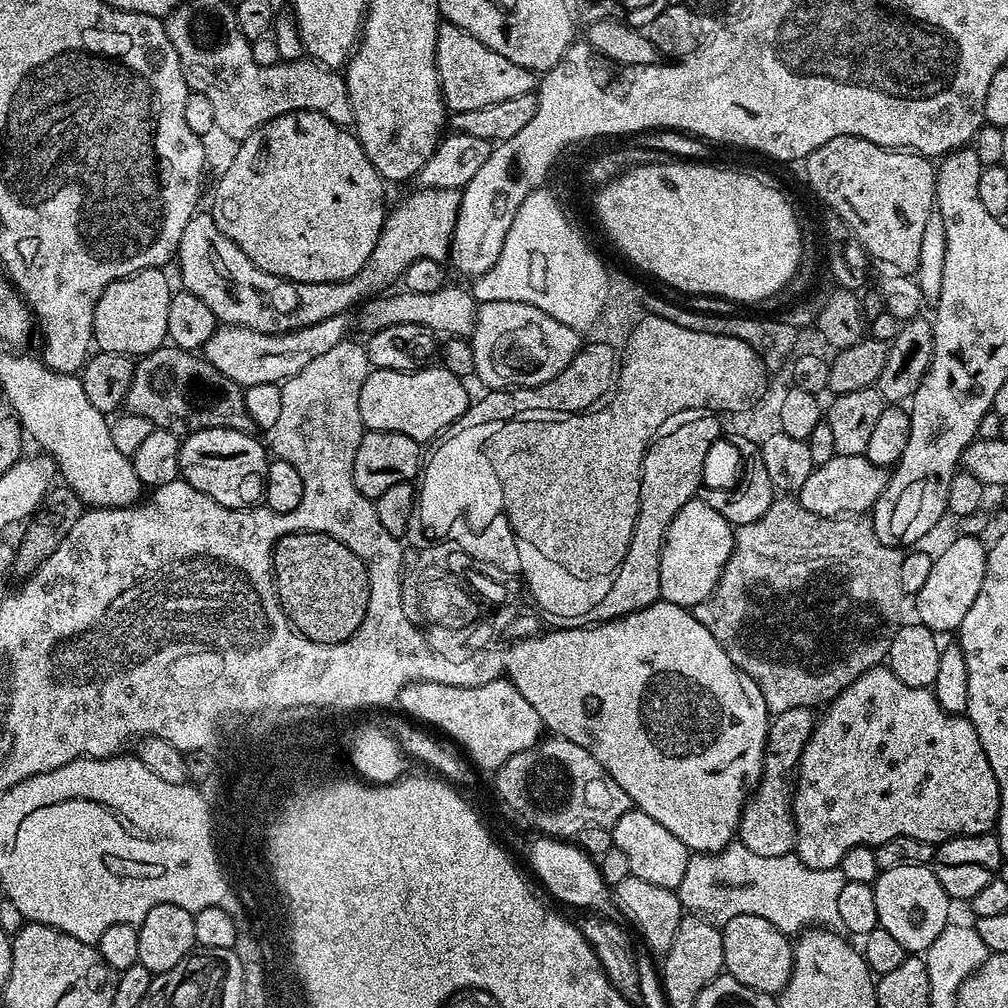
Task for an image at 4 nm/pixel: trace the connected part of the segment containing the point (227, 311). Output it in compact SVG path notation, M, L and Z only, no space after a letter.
M421 186L416 190L417 192L410 193L393 212L391 209L385 215L380 237L366 266L362 266L362 270L358 270L358 274L354 274L350 279L339 280L333 284L330 282L294 282L254 266L254 262L250 262L250 258L246 258L246 254L242 254L242 250L238 250L238 246L234 246L234 242L230 242L230 238L226 238L222 230L218 230L211 211L197 211L196 215L190 218L190 222L186 222L186 230L182 230L178 249L180 280L184 283L181 284L183 291L202 298L202 302L206 302L210 310L214 310L220 324L237 324L259 332L292 332L296 328L326 322L326 318L334 318L334 314L351 313L369 298L391 289L393 287L391 284L395 280L397 283L403 277L404 271L414 262L418 262L418 258L441 262L449 259L452 235L456 229L456 219L460 210L460 192L454 189Z

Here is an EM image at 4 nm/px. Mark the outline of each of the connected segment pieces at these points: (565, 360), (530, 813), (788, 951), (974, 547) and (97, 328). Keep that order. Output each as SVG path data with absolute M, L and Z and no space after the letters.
M495 300L480 304L476 310L476 324L472 328L470 343L474 354L474 376L480 379L485 389L511 390L513 388L533 388L539 384L550 382L580 353L582 337L570 326L558 322L558 318L550 318L538 306L530 306L526 302L506 302Z
M560 736L543 739L530 750L520 751L495 771L496 790L509 810L516 816L517 822L524 828L534 828L537 833L557 838L575 838L588 824L611 826L633 807L632 800L608 776L608 771L600 765L582 746Z
M738 914L720 928L724 972L733 976L742 986L762 994L776 996L784 991L792 973L793 941L774 922L758 918L758 914Z
M975 535L960 536L952 540L940 553L936 552L930 574L922 588L914 595L916 601L915 619L937 634L955 633L960 627L962 618L966 618L978 590L982 590L982 578L986 574L988 548Z
M143 268L141 272L135 272L120 280L110 282L110 286L106 286L106 290L102 290L102 294L94 306L94 322L92 323L94 344L99 351L117 352L119 356L139 358L150 355L155 348L165 347L168 340L166 317L170 315L170 298L174 291L174 285L168 281L166 273L164 268Z

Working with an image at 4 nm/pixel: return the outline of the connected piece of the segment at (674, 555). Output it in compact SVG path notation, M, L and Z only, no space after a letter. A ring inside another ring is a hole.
M698 498L686 502L686 506L674 514L674 522L670 522L670 530L666 530L660 551L660 599L689 610L703 604L720 583L735 544L733 525L722 518L714 506L706 506L706 502Z

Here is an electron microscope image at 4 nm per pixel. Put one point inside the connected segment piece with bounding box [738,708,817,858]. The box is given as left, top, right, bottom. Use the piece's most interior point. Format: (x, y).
(766, 826)

